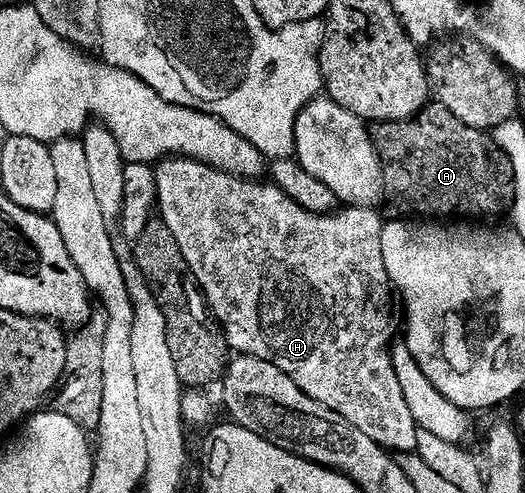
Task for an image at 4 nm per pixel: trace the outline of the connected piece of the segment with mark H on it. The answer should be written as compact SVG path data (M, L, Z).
M167 158L161 161L154 173L154 181L158 191L157 215L162 223L168 226L168 230L172 230L172 238L176 238L176 246L180 246L182 263L187 269L190 267L195 282L202 287L202 292L206 295L207 306L214 311L215 318L222 323L220 332L227 345L233 351L235 348L235 353L255 356L264 362L272 362L272 366L284 370L284 374L288 374L288 378L292 378L292 382L296 382L296 386L300 386L300 390L304 390L308 398L320 402L328 410L340 414L340 418L352 422L356 430L368 434L372 442L376 442L387 452L391 454L417 453L420 429L412 418L412 410L408 410L408 402L404 402L404 390L400 390L400 381L396 378L396 370L392 366L394 354L390 335L394 332L396 296L392 291L388 266L384 266L384 246L380 246L383 217L378 217L379 213L373 208L353 206L335 210L328 216L312 214L304 210L304 206L292 202L292 198L288 198L288 194L281 192L273 182L262 184L263 182L244 180L241 176L232 176L195 160Z

